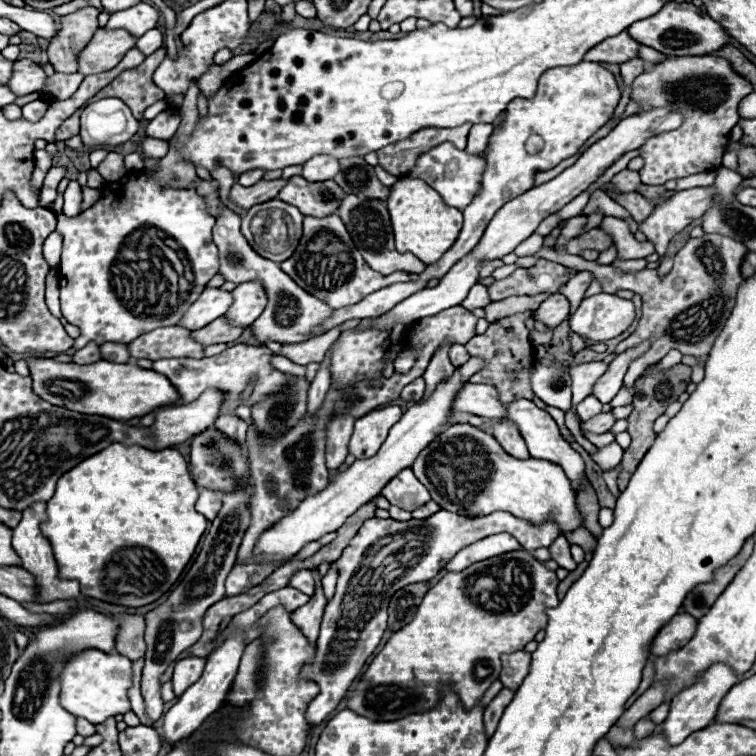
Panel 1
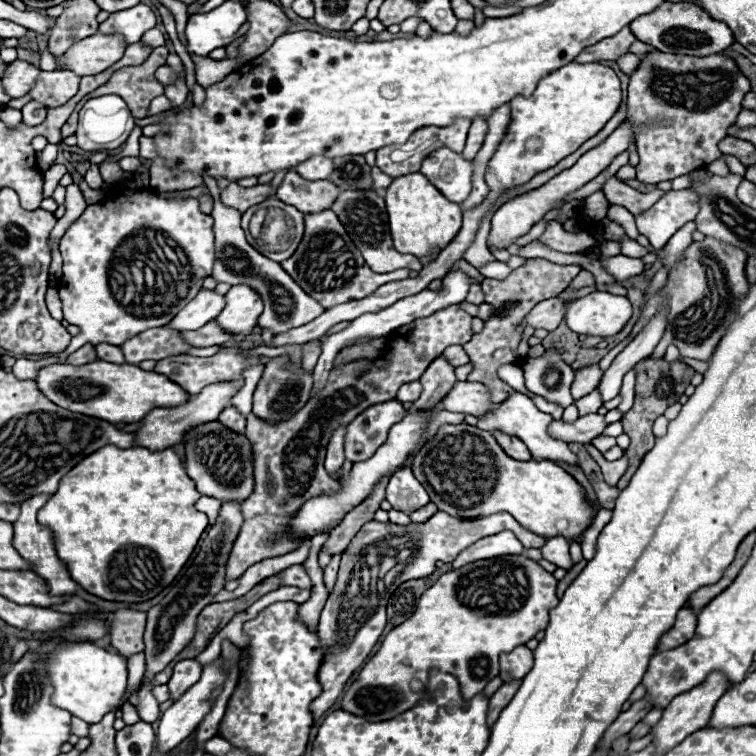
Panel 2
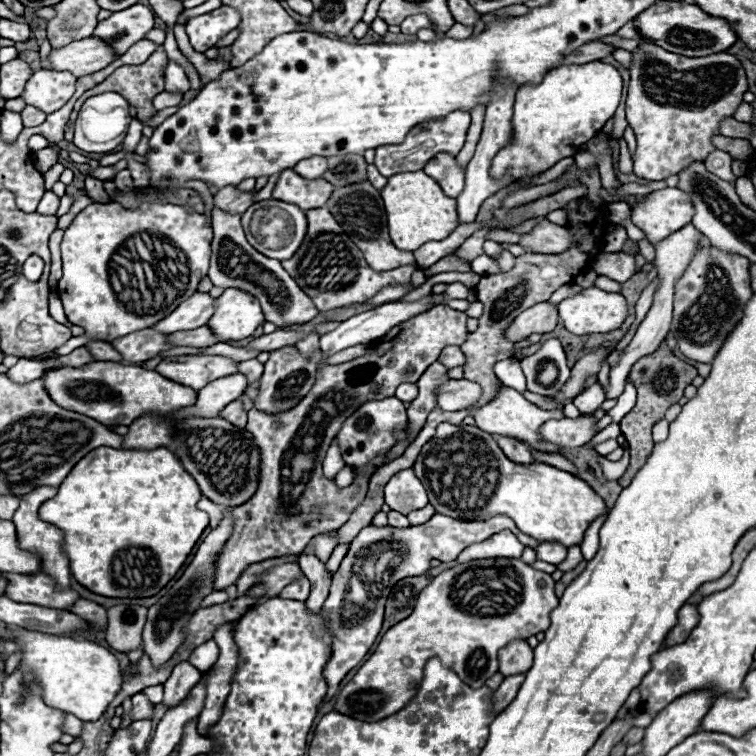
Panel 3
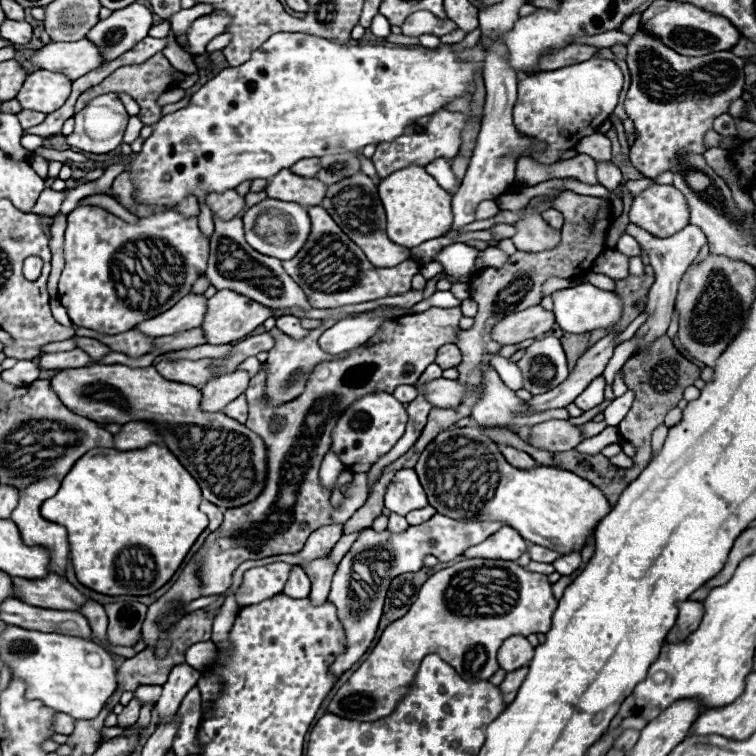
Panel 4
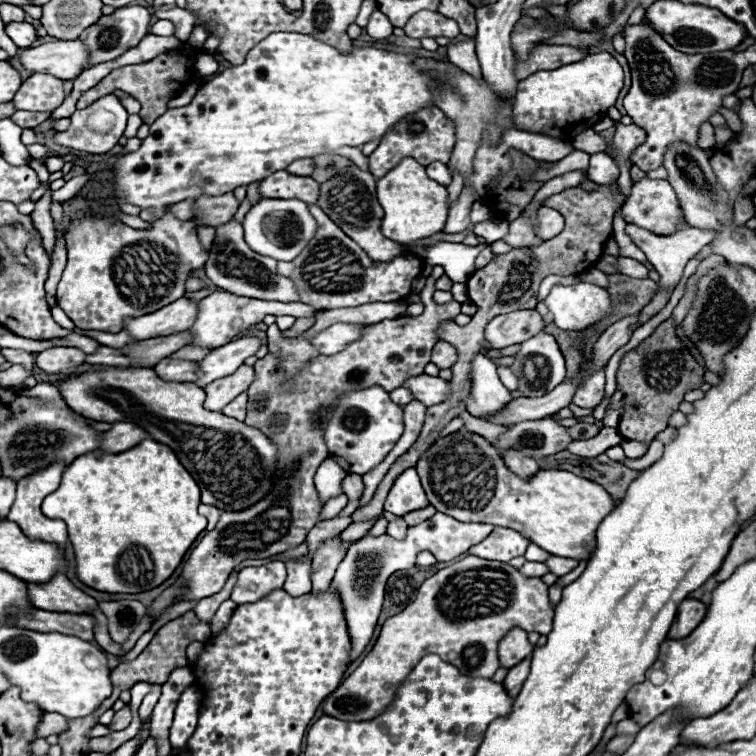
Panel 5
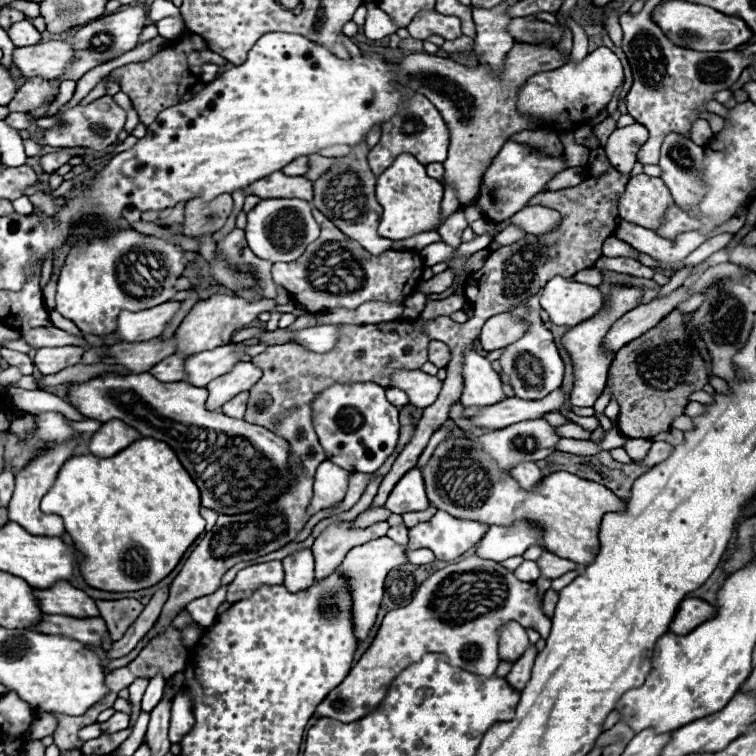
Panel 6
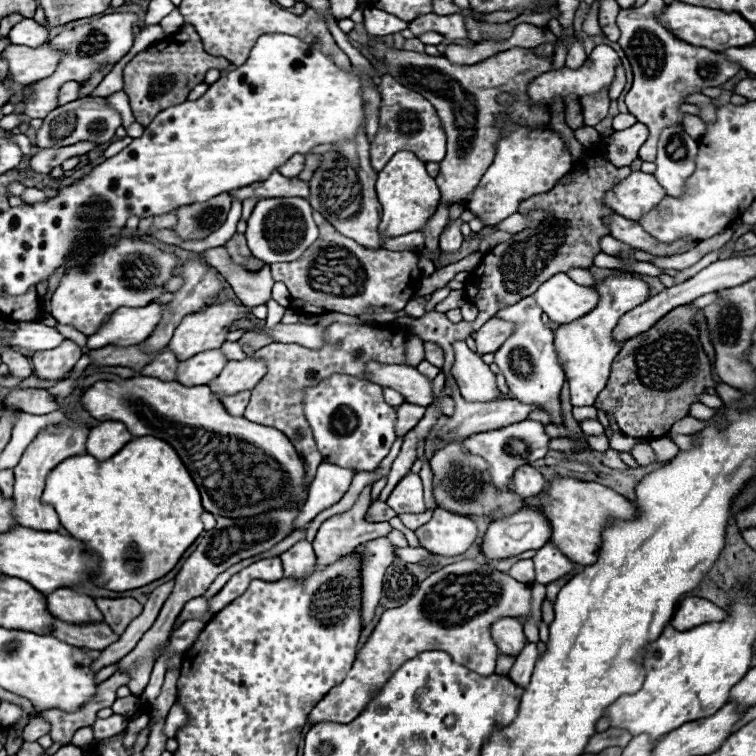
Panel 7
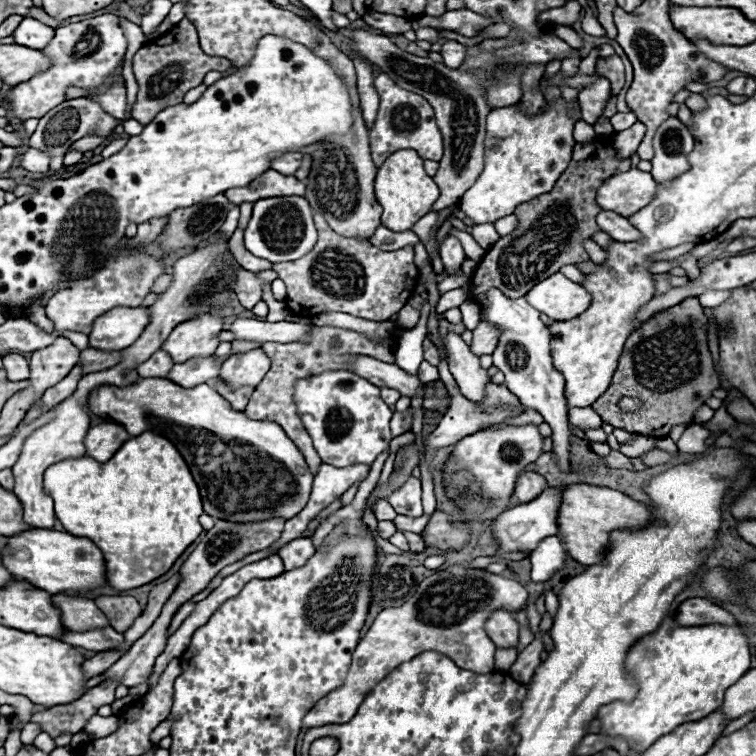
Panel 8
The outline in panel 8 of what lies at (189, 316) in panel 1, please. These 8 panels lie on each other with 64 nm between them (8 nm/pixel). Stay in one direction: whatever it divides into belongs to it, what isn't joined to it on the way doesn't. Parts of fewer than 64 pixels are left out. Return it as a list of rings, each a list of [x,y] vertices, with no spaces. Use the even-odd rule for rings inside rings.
[[[114,308],[92,324],[90,346],[96,350],[122,350],[138,340],[148,324],[148,308]]]

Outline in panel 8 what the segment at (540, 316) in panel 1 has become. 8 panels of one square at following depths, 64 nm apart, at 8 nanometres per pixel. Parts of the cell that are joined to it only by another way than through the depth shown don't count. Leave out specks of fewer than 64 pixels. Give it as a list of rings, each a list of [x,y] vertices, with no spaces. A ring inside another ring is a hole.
[[[480,322],[472,334],[474,334],[474,338],[472,338],[470,350],[476,356],[484,356],[484,354],[492,354],[494,352],[494,348],[498,344],[498,336],[500,336],[498,328],[494,328],[494,326],[486,324],[486,322]]]

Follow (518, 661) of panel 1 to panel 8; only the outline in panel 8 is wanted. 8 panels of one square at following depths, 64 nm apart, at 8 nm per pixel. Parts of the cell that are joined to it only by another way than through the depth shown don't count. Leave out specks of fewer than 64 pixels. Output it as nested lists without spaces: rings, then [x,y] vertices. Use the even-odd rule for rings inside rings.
[[[506,610],[492,612],[492,616],[484,622],[484,630],[500,648],[518,646],[518,622]]]

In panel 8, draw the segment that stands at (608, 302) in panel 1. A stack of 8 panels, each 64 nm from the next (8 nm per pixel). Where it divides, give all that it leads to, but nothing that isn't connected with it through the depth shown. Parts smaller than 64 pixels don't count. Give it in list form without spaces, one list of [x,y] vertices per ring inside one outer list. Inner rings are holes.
[[[564,274],[548,276],[540,284],[536,284],[524,298],[528,300],[528,304],[532,304],[552,320],[576,318],[592,302],[592,296],[580,284],[568,280]]]

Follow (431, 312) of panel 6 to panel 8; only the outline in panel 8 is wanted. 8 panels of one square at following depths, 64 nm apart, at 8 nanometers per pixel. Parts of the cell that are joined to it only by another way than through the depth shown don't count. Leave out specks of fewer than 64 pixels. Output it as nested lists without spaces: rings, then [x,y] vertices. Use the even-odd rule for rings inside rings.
[[[456,288],[456,290],[450,290],[450,292],[446,292],[446,294],[442,294],[440,296],[440,302],[438,302],[438,306],[436,306],[436,310],[438,312],[446,312],[448,308],[456,308],[456,306],[460,306],[462,302],[464,302],[464,292],[460,290],[460,288]]]

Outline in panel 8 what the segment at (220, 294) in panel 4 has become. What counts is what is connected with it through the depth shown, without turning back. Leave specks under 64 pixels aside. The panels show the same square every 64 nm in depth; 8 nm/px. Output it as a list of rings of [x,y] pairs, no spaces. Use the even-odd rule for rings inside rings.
[[[204,314],[174,328],[168,340],[162,344],[162,350],[172,356],[174,364],[182,364],[196,356],[210,356],[218,346],[220,330],[222,316],[216,318],[212,314]]]

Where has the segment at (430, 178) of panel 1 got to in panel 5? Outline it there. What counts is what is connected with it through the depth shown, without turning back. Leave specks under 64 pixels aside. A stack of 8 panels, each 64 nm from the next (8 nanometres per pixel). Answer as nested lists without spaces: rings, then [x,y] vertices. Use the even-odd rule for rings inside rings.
[[[432,162],[426,166],[428,176],[432,176],[432,180],[436,180],[442,186],[448,186],[452,182],[452,174],[448,172],[448,166],[442,162]]]

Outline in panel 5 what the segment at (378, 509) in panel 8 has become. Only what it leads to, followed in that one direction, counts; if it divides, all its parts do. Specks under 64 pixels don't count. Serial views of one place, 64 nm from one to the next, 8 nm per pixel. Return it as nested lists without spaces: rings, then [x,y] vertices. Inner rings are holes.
[[[380,514],[380,516],[376,516],[376,518],[370,518],[370,520],[364,520],[364,522],[354,522],[354,524],[350,524],[350,526],[342,532],[342,538],[344,538],[346,542],[362,538],[362,536],[372,528],[372,524],[374,524],[378,518],[382,518],[382,516],[384,516],[384,514]]]

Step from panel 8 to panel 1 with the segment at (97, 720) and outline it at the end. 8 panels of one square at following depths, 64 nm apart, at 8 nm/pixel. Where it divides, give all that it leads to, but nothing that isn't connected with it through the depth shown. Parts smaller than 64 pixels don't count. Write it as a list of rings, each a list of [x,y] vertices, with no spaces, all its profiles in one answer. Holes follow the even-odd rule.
[[[248,486],[244,492],[240,490],[222,496],[222,510],[218,512],[216,520],[212,520],[212,528],[208,530],[202,542],[202,550],[194,560],[192,568],[182,578],[182,582],[170,592],[166,602],[162,602],[158,608],[146,614],[148,650],[144,656],[146,664],[142,670],[142,698],[146,704],[146,716],[152,718],[152,722],[156,722],[164,714],[162,710],[164,702],[160,698],[160,676],[170,666],[170,662],[176,660],[180,652],[184,652],[184,648],[192,646],[200,638],[204,612],[224,596],[224,580],[232,570],[232,564],[236,560],[236,550],[240,546],[244,530],[250,524],[250,512],[246,508],[250,494],[252,494],[252,486]]]

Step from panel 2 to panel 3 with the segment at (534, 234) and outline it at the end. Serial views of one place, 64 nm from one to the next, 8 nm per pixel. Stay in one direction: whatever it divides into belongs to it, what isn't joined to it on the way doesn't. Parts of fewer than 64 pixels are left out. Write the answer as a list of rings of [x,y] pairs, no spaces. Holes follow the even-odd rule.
[[[491,229],[487,236],[487,240],[492,240],[497,243],[514,243],[518,244],[520,241],[520,235],[517,233],[512,233],[510,231],[505,231],[502,229]]]

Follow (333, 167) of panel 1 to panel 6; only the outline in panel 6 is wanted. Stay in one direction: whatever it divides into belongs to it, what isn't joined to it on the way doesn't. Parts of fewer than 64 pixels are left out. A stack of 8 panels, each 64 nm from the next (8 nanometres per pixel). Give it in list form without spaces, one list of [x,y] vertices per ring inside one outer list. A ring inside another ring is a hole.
[[[300,156],[300,158],[292,160],[290,164],[286,164],[286,166],[282,168],[282,172],[284,172],[286,176],[304,176],[304,172],[308,172],[308,158]]]

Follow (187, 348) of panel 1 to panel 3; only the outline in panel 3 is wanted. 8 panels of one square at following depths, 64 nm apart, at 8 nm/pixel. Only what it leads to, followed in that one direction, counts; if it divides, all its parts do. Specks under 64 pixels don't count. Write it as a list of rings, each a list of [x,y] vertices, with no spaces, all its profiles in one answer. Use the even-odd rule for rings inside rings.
[[[138,330],[130,332],[128,336],[120,336],[114,342],[110,342],[128,362],[146,362],[154,356],[158,356],[162,350],[168,350],[166,334],[152,332],[152,330]]]

